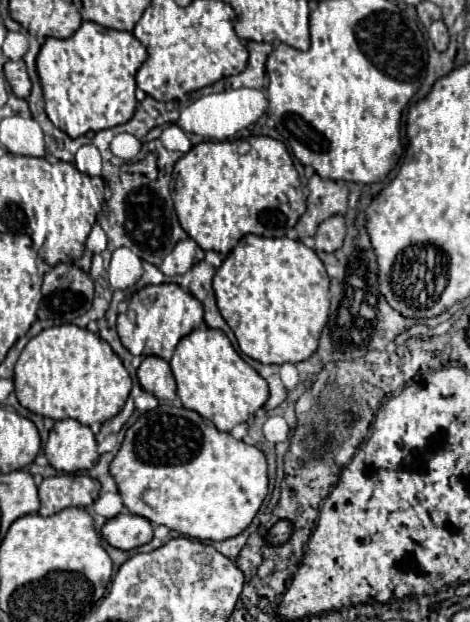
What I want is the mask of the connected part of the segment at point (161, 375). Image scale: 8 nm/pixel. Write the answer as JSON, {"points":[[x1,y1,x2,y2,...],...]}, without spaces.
{"points":[[146,356,138,368,138,380,144,390,150,390,160,400,176,398,176,382,170,364,158,356]]}

